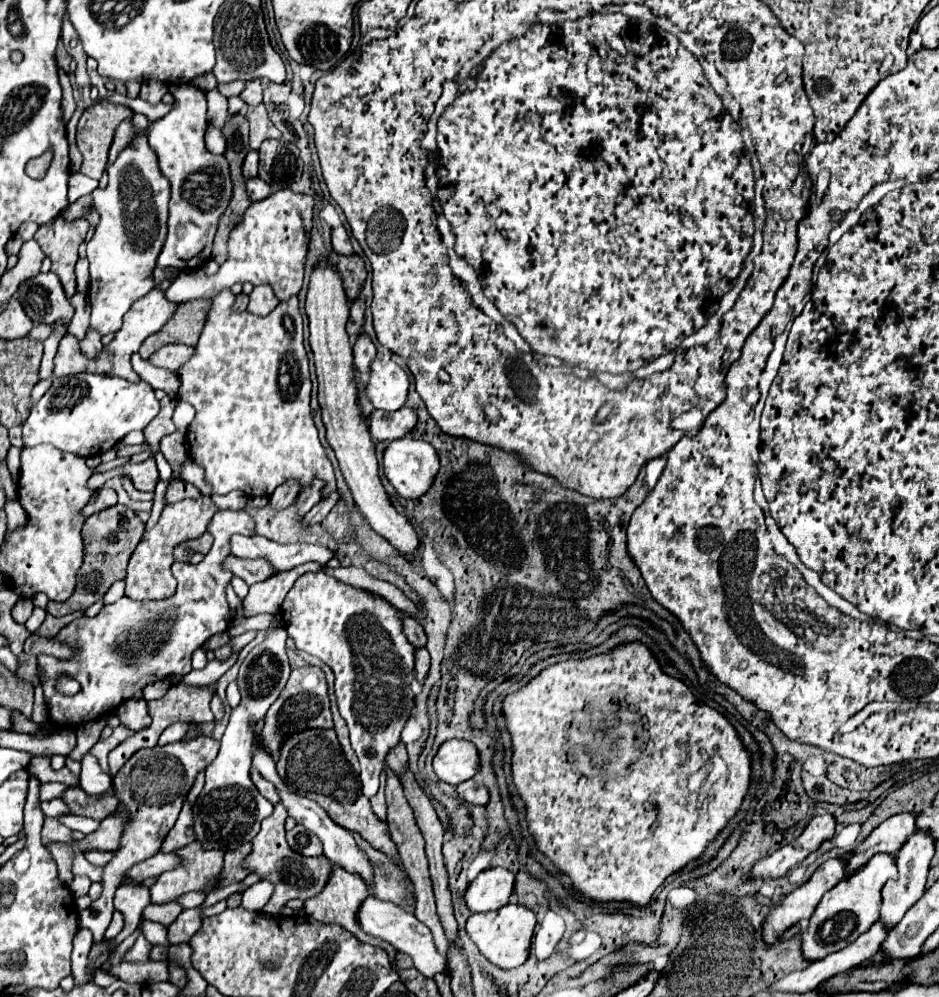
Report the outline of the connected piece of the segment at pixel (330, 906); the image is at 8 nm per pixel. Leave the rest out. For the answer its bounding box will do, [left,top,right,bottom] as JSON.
[304,867,396,961]

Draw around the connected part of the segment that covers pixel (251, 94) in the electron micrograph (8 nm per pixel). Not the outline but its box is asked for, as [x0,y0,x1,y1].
[240,79,262,105]

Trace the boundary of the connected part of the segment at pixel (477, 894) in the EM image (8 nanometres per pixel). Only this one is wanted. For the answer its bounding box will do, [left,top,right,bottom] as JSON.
[464,869,514,913]

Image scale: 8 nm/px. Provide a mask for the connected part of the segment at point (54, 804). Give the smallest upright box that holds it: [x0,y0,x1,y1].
[40,799,68,817]

